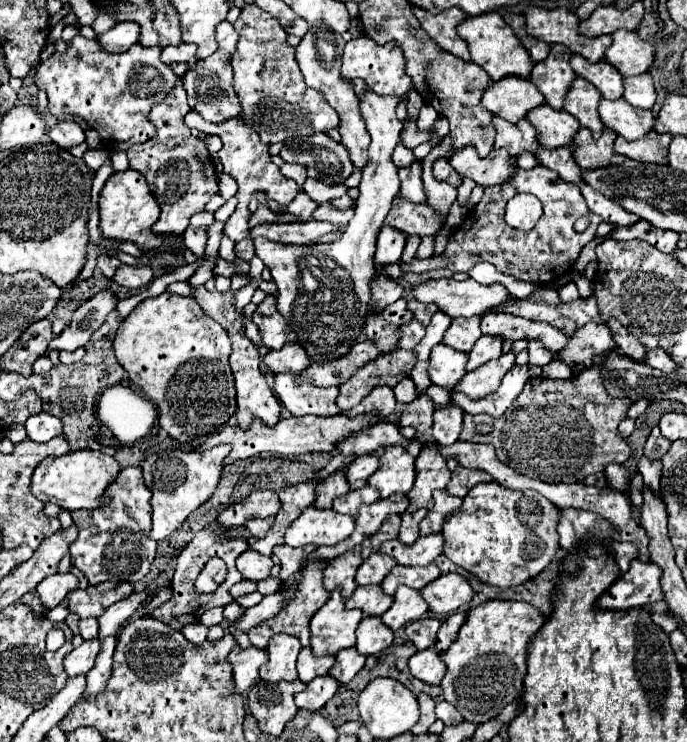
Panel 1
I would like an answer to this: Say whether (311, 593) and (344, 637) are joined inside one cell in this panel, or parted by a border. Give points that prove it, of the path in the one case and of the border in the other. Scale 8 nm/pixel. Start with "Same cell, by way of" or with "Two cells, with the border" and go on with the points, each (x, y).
Two cells, with the border (310, 646), (310, 621), (314, 613), (328, 601), (331, 592)

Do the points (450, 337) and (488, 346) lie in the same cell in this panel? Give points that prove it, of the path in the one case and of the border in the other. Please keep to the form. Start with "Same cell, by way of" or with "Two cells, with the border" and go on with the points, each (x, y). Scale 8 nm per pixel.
Two cells, with the border (468, 354), (472, 350), (474, 343), (476, 343), (476, 341), (478, 341), (478, 339), (483, 334)

